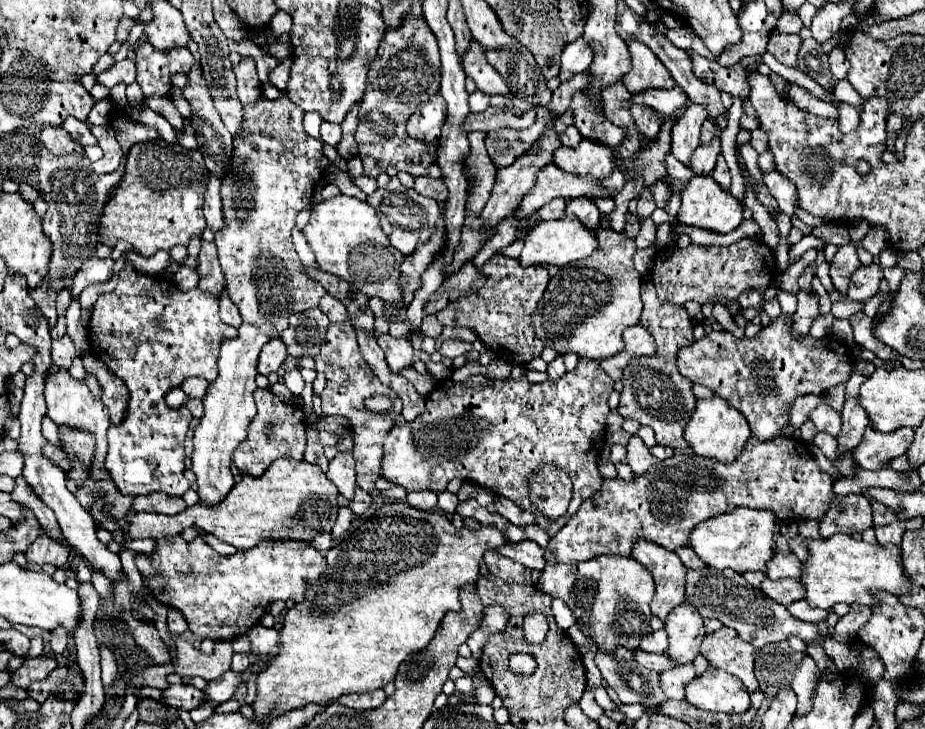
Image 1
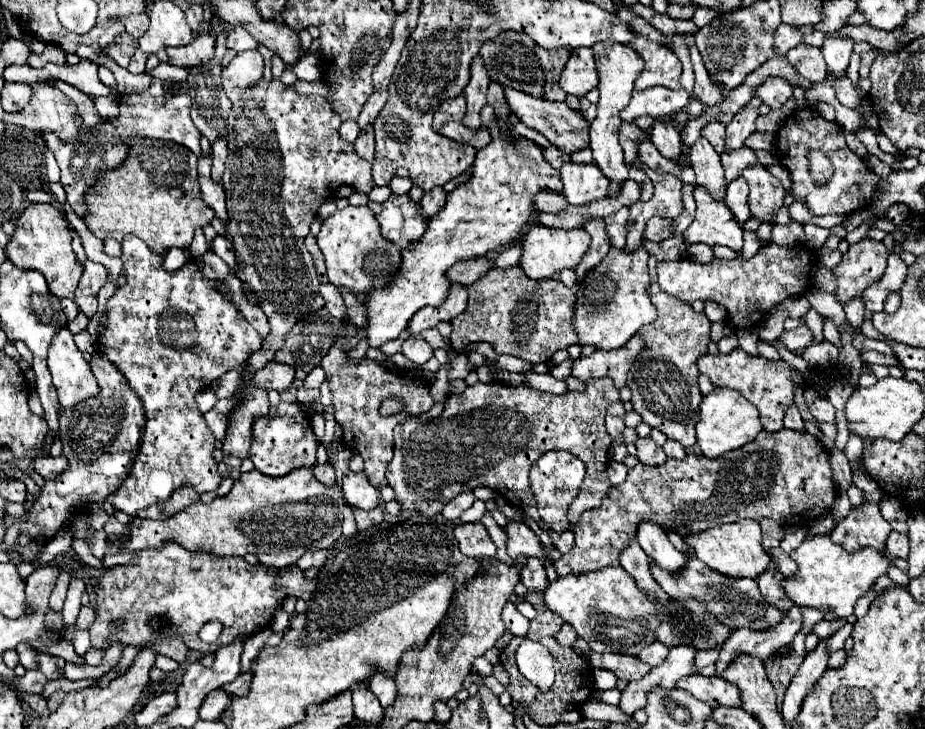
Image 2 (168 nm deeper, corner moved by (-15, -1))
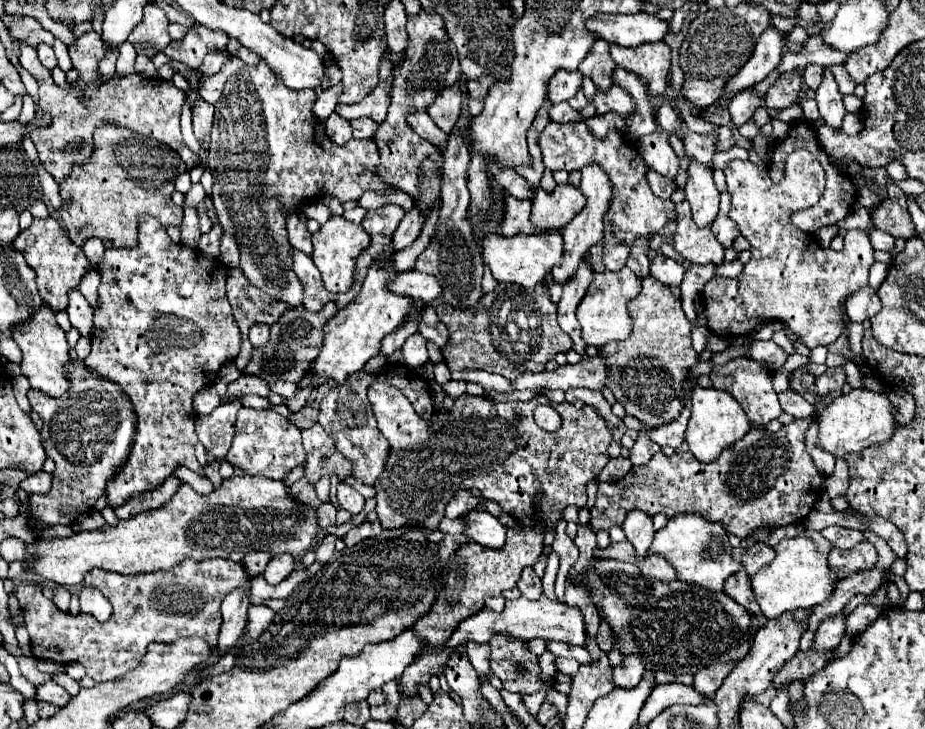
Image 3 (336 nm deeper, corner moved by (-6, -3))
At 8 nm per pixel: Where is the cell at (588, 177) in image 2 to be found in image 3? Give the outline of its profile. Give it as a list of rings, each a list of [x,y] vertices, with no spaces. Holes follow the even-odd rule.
[[[556,184],[554,190],[536,188],[532,208],[532,224],[546,232],[558,232],[566,228],[566,224],[582,210],[586,204],[586,196],[580,186],[574,184]]]

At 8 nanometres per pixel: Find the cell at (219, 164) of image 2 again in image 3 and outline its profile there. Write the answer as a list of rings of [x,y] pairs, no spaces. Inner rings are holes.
[[[200,98],[200,102],[194,106],[194,116],[192,116],[192,124],[194,124],[194,134],[196,134],[196,138],[204,138],[204,136],[208,136],[210,134],[210,130],[212,130],[212,116],[214,116],[214,106],[212,104],[208,104],[208,102],[204,102],[202,98]]]

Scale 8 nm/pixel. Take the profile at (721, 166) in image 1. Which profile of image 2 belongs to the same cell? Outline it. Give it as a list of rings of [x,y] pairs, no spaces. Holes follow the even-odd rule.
[[[739,176],[737,180],[729,182],[727,188],[727,196],[725,196],[725,204],[729,206],[729,210],[733,212],[735,220],[743,226],[745,220],[749,220],[749,206],[747,206],[747,182]]]

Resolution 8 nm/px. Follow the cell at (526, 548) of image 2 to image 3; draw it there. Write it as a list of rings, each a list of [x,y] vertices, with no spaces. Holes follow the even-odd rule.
[[[486,510],[468,512],[464,518],[468,520],[468,526],[464,530],[464,534],[468,534],[468,538],[472,538],[474,542],[478,542],[486,548],[494,548],[494,550],[504,548],[508,528],[504,524],[500,524],[498,518],[494,518]]]

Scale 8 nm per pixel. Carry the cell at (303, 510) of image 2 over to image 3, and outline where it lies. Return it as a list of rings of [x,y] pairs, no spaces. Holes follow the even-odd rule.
[[[244,474],[224,480],[222,488],[208,496],[200,496],[188,484],[182,484],[164,508],[120,520],[116,526],[104,526],[96,532],[78,532],[64,540],[38,540],[26,546],[26,558],[32,554],[40,556],[28,572],[62,586],[72,586],[80,584],[92,568],[138,574],[170,570],[186,558],[194,562],[206,558],[230,558],[240,562],[248,552],[260,550],[270,556],[298,556],[312,550],[318,530],[318,510],[290,498],[288,486],[282,480],[274,482]]]

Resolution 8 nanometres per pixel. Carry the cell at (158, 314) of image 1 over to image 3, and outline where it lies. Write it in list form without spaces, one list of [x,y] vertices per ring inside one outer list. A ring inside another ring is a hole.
[[[152,216],[140,218],[136,248],[106,250],[104,260],[96,266],[96,270],[100,272],[102,282],[98,286],[98,308],[94,310],[92,352],[84,362],[102,378],[120,384],[132,400],[138,416],[130,456],[118,476],[114,476],[114,482],[110,482],[110,490],[106,490],[106,506],[114,510],[134,494],[156,490],[180,466],[186,466],[198,476],[206,478],[204,468],[194,456],[194,446],[198,438],[192,398],[198,390],[214,382],[222,366],[238,356],[242,348],[242,334],[226,298],[226,268],[220,264],[220,260],[202,258],[196,248],[174,244],[168,238],[166,230],[160,226],[160,222]]]

